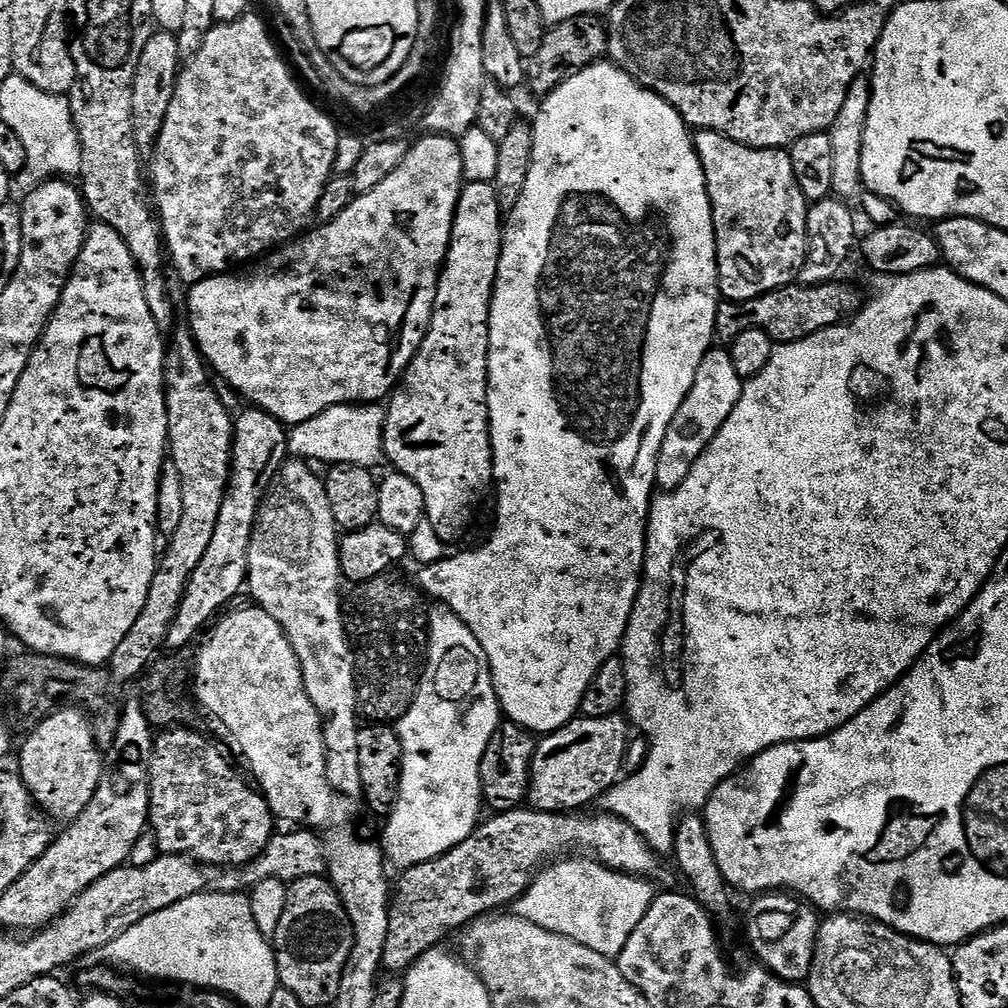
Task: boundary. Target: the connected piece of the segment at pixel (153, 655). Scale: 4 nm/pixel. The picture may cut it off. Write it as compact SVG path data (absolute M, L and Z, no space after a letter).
M177 327L171 333L164 357L164 397L168 411L167 451L170 462L178 466L178 475L182 477L182 522L178 522L178 530L167 541L168 553L159 557L150 594L146 606L142 606L142 614L138 614L138 622L130 626L130 634L126 634L126 638L118 642L118 650L114 650L110 676L115 683L116 680L120 684L139 681L161 655L160 647L167 645L178 606L194 570L198 570L198 562L202 562L202 554L210 547L210 538L214 538L218 514L222 514L222 502L232 476L234 416L228 413L212 380L213 373L200 353L191 327Z

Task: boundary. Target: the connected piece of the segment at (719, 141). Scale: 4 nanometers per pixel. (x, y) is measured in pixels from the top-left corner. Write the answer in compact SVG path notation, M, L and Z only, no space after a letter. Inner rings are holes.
M703 130L695 133L694 143L712 203L721 297L728 302L753 300L793 283L799 277L808 253L810 202L802 194L798 178L794 178L794 166L790 166L787 151L782 148L752 148L749 144L734 142L721 132Z

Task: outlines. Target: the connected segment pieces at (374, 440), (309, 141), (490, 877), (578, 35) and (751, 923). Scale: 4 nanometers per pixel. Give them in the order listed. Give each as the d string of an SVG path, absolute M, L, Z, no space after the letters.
M376 402L339 404L333 408L327 408L322 414L310 418L306 422L291 425L290 431L288 432L288 451L293 457L305 462L315 462L317 465L357 464L363 468L375 469L377 467L376 463L379 460L383 461L386 456L384 453L385 415L385 409Z
M245 14L239 16L234 22L229 24L221 24L219 22L212 25L210 31L206 34L206 38L202 42L202 46L198 51L191 53L190 59L192 60L183 65L180 77L176 83L176 89L174 90L174 99L170 101L170 110L166 113L166 122L162 128L162 134L156 142L156 147L154 150L154 157L156 158L152 162L152 168L150 164L150 180L154 187L154 204L158 209L158 218L162 223L162 231L164 233L164 242L166 245L167 255L170 257L170 262L176 266L177 272L180 274L181 278L185 280L183 283L185 285L191 286L202 282L206 278L211 276L223 276L225 274L231 273L236 270L239 264L244 264L247 260L252 260L255 256L260 256L263 252L271 253L273 250L279 249L281 246L287 245L289 242L297 239L309 227L308 223L313 223L316 207L318 206L319 199L322 198L324 191L327 188L327 184L331 182L334 177L336 170L336 155L338 154L338 144L340 142L340 137L342 135L341 129L336 129L336 124L315 104L314 101L308 100L308 96L303 92L302 89L296 85L296 80L292 77L292 72L290 69L284 65L284 60L280 57L280 52L276 49L276 44L274 41L268 37L268 28L264 25L264 20L260 16L252 16L253 14Z
M531 806L512 808L509 812L497 812L489 815L472 833L466 842L430 862L403 869L400 889L395 889L394 899L390 904L388 917L388 937L384 947L383 971L388 974L404 974L415 964L419 956L433 951L451 932L459 933L468 927L473 920L487 917L497 910L515 905L532 885L536 873L542 865L547 866L561 857L568 858L573 854L591 854L607 868L615 872L627 872L629 876L653 878L660 872L661 857L622 818L611 814L584 816L588 814L565 814L562 812L539 812Z
M599 15L570 18L561 24L551 25L544 33L544 41L526 64L526 84L537 92L540 98L548 96L562 86L574 74L591 64L603 61L608 50L608 29Z
M777 890L760 894L748 908L748 940L761 965L786 984L800 984L812 973L816 936L820 933L821 917L807 900Z

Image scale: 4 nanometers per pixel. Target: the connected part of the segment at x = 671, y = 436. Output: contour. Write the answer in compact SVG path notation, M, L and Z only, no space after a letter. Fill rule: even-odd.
M709 348L702 358L702 366L698 366L698 374L694 374L694 386L690 386L690 394L686 394L682 406L678 406L678 414L674 414L674 422L670 422L666 438L662 438L662 450L658 450L656 463L656 488L660 492L673 492L682 486L682 482L686 482L686 474L690 474L702 450L714 442L714 434L722 430L722 422L726 422L734 406L738 406L744 385L745 381L740 379L738 370L734 370L728 348Z

